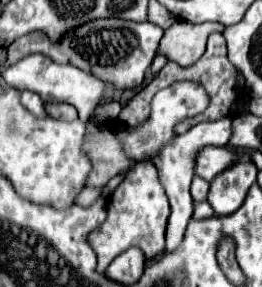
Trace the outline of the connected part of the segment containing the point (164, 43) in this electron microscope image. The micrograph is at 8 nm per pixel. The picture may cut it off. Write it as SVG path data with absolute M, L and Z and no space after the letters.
M177 20L165 30L157 52L179 66L191 66L203 56L207 36L211 32L223 32L223 26L217 22L189 24L185 20Z

